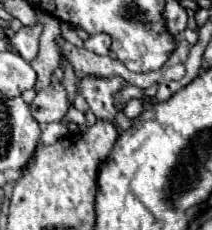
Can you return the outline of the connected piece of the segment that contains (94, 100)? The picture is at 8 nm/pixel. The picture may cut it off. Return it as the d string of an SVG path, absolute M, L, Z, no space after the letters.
M86 76L80 80L80 90L82 90L90 110L96 114L96 118L104 118L108 122L114 122L114 116L116 116L112 96L122 86L126 86L126 82L122 78Z

